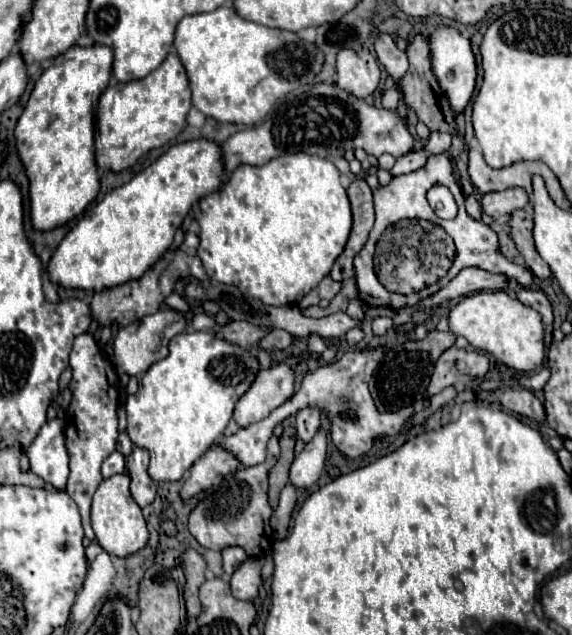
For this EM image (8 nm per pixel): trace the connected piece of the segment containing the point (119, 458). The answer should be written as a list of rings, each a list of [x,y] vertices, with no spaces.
[[[113,451],[105,461],[103,461],[103,467],[101,467],[101,473],[103,477],[111,477],[111,475],[117,475],[117,473],[123,473],[125,471],[125,457],[117,451]]]

